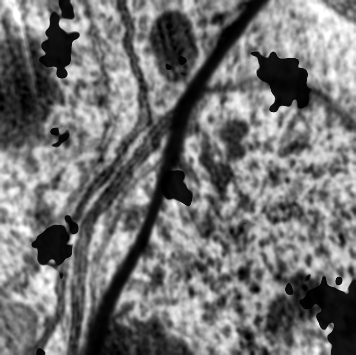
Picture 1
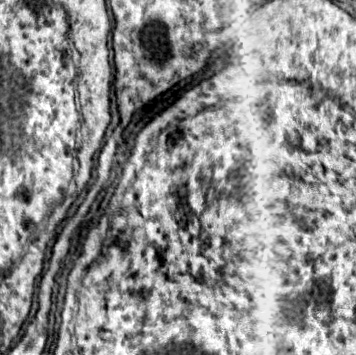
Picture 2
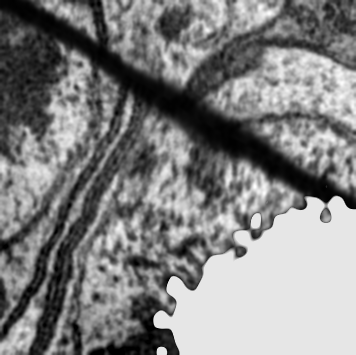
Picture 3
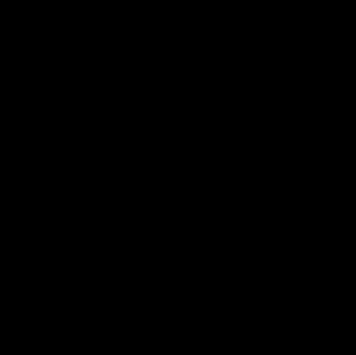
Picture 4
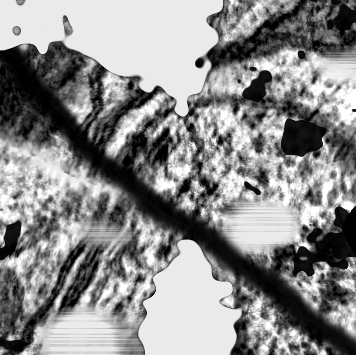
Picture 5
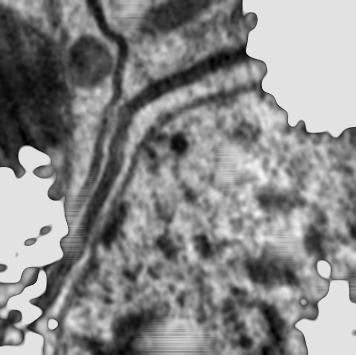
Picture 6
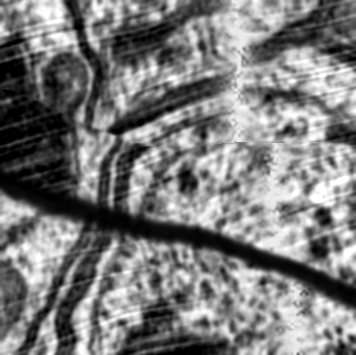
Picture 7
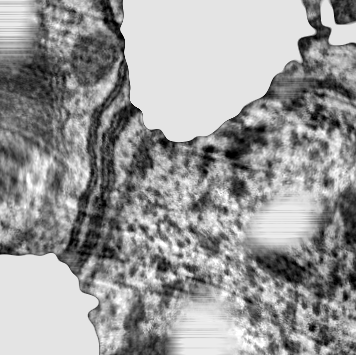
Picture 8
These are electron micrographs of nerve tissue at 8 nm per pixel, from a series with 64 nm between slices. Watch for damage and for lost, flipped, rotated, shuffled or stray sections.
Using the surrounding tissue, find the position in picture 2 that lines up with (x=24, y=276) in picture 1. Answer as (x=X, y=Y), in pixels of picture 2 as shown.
(x=1, y=280)

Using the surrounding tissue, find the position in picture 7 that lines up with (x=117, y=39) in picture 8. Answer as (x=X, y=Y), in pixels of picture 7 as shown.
(x=88, y=70)

